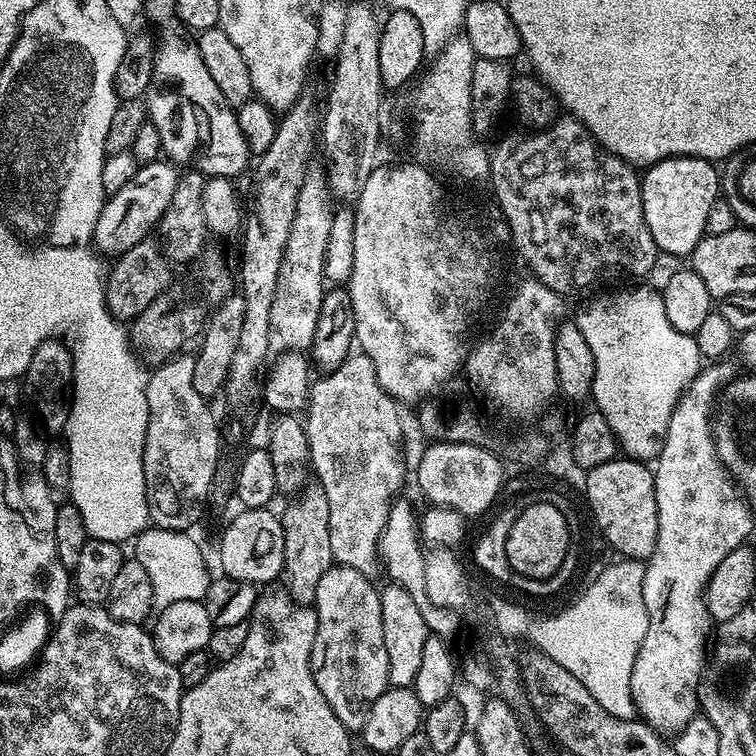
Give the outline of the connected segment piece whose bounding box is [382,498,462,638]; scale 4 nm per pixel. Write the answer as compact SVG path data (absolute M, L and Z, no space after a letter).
M404 498L397 499L392 506L392 512L388 516L388 524L384 528L382 537L382 568L386 573L388 571L387 579L393 584L398 584L410 590L410 598L414 598L414 603L418 605L418 611L422 613L422 618L426 618L426 626L429 633L434 636L442 636L445 638L453 638L460 632L460 624L462 628L462 616L457 609L443 608L438 606L430 598L430 594L426 594L426 562L424 561L424 548L422 547L421 529L418 527L418 516L412 513L410 505L404 501Z

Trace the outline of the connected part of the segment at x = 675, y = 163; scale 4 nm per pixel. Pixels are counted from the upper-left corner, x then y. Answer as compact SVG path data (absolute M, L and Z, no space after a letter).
M672 156L668 160L660 160L643 173L640 182L642 194L642 210L646 218L646 226L650 226L650 234L654 238L657 249L666 254L681 258L691 257L694 246L706 234L706 218L710 214L710 206L722 192L722 176L716 173L717 165L710 160L703 160L697 156Z

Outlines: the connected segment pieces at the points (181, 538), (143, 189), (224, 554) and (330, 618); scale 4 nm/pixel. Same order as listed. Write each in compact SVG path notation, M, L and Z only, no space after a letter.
M149 526L135 537L133 559L141 563L154 589L153 607L160 611L171 602L203 600L212 581L204 554L189 533Z
M167 159L140 164L136 169L136 177L122 186L122 190L105 199L92 235L95 251L100 254L105 252L109 258L115 258L126 250L145 243L151 237L148 235L151 232L153 235L154 229L159 225L162 214L166 214L166 206L170 206L170 198L174 198L174 186L178 186L179 177L177 165Z
M244 508L224 528L220 536L220 568L225 577L241 580L255 586L268 586L276 575L284 572L284 531L280 516L268 508Z
M334 566L322 574L316 591L316 617L318 630L314 634L312 647L312 677L322 690L322 698L330 702L330 710L338 714L338 722L346 726L349 733L359 733L366 726L366 718L370 718L370 706L378 702L378 698L388 687L388 663L386 662L386 638L382 634L382 606L380 593L373 581L353 568Z

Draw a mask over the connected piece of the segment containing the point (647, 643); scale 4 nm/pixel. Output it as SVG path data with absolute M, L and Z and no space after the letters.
M703 369L691 385L683 392L670 418L666 430L664 448L654 460L654 486L658 506L658 538L654 554L644 564L642 598L648 615L646 638L634 658L634 670L630 674L630 690L636 703L639 719L660 734L679 734L698 715L698 693L700 680L704 677L706 661L710 655L708 631L714 621L708 614L705 593L708 583L718 570L718 562L730 554L730 550L741 547L752 532L754 513L738 491L728 471L716 457L712 442L712 414L718 395L720 381L714 373Z

